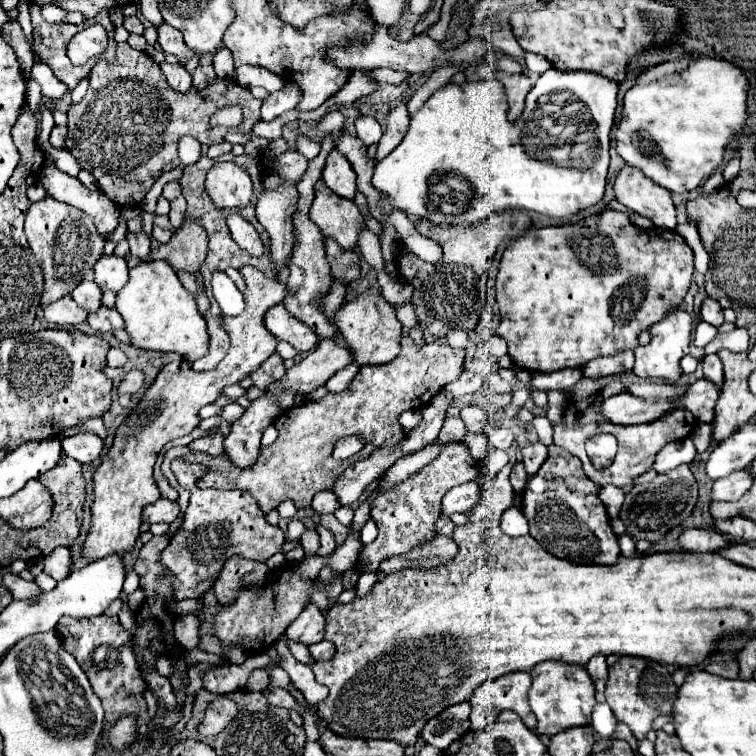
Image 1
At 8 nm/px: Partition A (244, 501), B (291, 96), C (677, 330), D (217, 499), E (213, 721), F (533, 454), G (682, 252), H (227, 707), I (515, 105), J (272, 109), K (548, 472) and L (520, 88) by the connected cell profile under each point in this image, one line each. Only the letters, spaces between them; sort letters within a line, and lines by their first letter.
A D
B J
C
E H
F
G
I L
K

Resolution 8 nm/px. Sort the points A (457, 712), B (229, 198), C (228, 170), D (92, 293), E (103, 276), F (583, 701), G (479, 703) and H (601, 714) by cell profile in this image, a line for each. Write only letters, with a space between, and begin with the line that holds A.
A
B C
D
E
F
G
H

